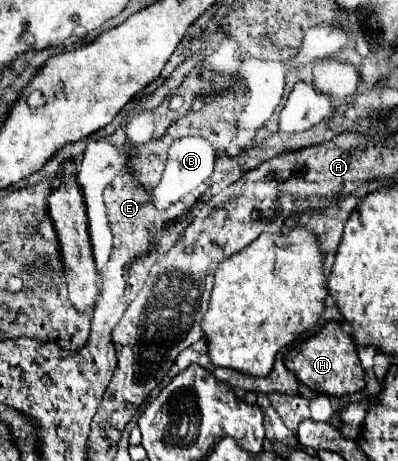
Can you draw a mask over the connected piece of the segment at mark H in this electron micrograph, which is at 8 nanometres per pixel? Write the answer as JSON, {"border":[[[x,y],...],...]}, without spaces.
{"border":[[[334,320],[326,322],[324,328],[316,336],[310,336],[296,350],[292,350],[292,354],[288,354],[286,366],[288,366],[288,370],[294,372],[294,376],[304,386],[308,386],[310,390],[314,390],[318,394],[340,398],[340,396],[354,394],[354,392],[360,392],[366,388],[364,368],[360,364],[356,344],[354,344],[352,336],[342,332],[340,324]]]}

